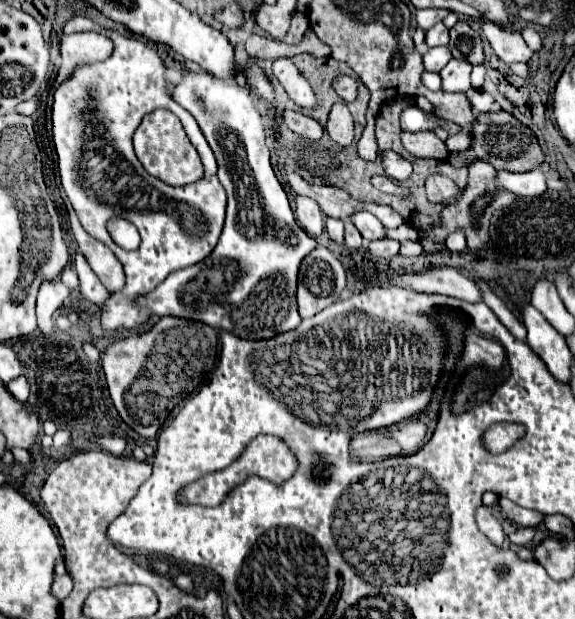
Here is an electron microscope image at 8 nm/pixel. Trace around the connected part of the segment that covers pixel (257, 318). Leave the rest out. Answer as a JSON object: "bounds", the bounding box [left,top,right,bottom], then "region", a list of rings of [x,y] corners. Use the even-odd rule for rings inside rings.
{"bounds":[141,70,317,340],"region":[[[203,70],[183,72],[183,82],[173,90],[173,98],[193,114],[217,158],[217,176],[227,192],[227,216],[221,238],[207,260],[169,274],[167,280],[149,296],[141,298],[143,304],[157,316],[179,316],[203,322],[207,326],[227,330],[243,340],[267,340],[275,334],[295,330],[301,324],[295,300],[297,272],[303,258],[317,246],[317,242],[297,224],[287,194],[271,168],[267,128],[261,114],[255,110],[247,92],[243,92],[233,80],[219,80]]]}

